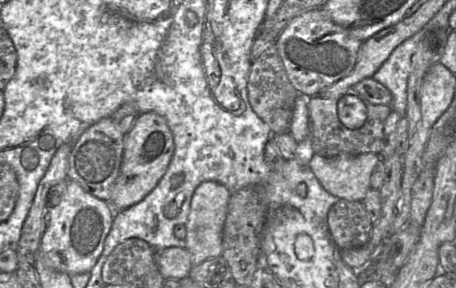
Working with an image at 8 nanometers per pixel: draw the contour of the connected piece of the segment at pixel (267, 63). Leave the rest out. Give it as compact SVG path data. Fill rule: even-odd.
M275 44L267 48L253 61L248 78L247 92L253 111L269 126L271 132L273 134L288 133L295 99L299 92L289 81Z

